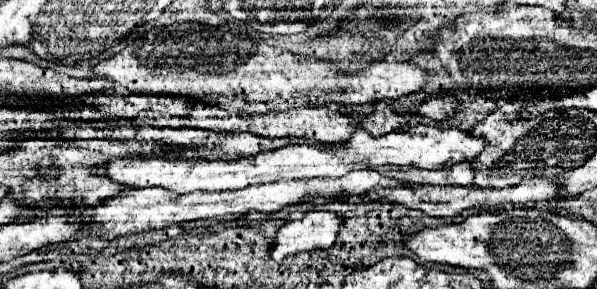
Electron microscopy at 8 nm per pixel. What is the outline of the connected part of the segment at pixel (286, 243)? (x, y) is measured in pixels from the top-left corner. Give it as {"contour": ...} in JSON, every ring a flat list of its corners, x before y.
{"contour":[[307,212,301,220,285,222,275,242,271,244,271,258,283,262,285,256,309,250,331,248,339,232,341,218,333,212]]}

